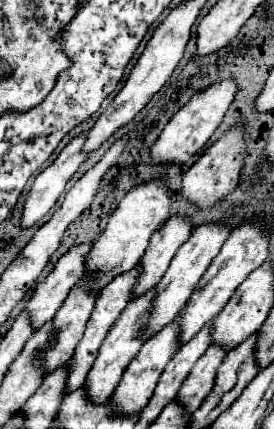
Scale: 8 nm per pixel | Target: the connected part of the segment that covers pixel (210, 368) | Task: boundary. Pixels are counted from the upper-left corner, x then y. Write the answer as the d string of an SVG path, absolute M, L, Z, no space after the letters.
M210 346L204 356L196 362L196 366L192 368L192 372L188 374L188 378L184 380L180 392L178 392L178 402L194 412L198 410L198 406L202 404L202 400L206 400L206 396L210 394L210 390L214 388L214 378L218 372L218 366L224 362L226 358L226 350L222 350L222 346Z

